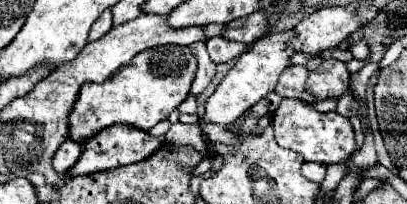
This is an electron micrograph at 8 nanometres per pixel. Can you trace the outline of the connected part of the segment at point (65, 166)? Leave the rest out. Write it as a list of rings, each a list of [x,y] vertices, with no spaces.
[[[67,139],[67,141],[57,149],[57,153],[55,153],[55,157],[53,157],[53,169],[55,169],[57,173],[67,173],[67,171],[77,163],[79,155],[81,155],[79,145],[77,145],[75,141]]]

